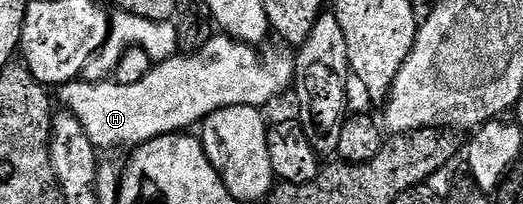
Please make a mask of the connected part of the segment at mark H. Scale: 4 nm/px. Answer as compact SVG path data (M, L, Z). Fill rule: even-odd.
M219 32L196 54L174 56L152 65L140 82L76 80L58 87L57 98L59 94L70 116L80 122L100 151L130 142L152 142L164 134L190 131L190 126L198 127L218 110L234 106L267 108L278 94L290 91L296 81L296 59L291 54L262 58L258 52L254 45Z

